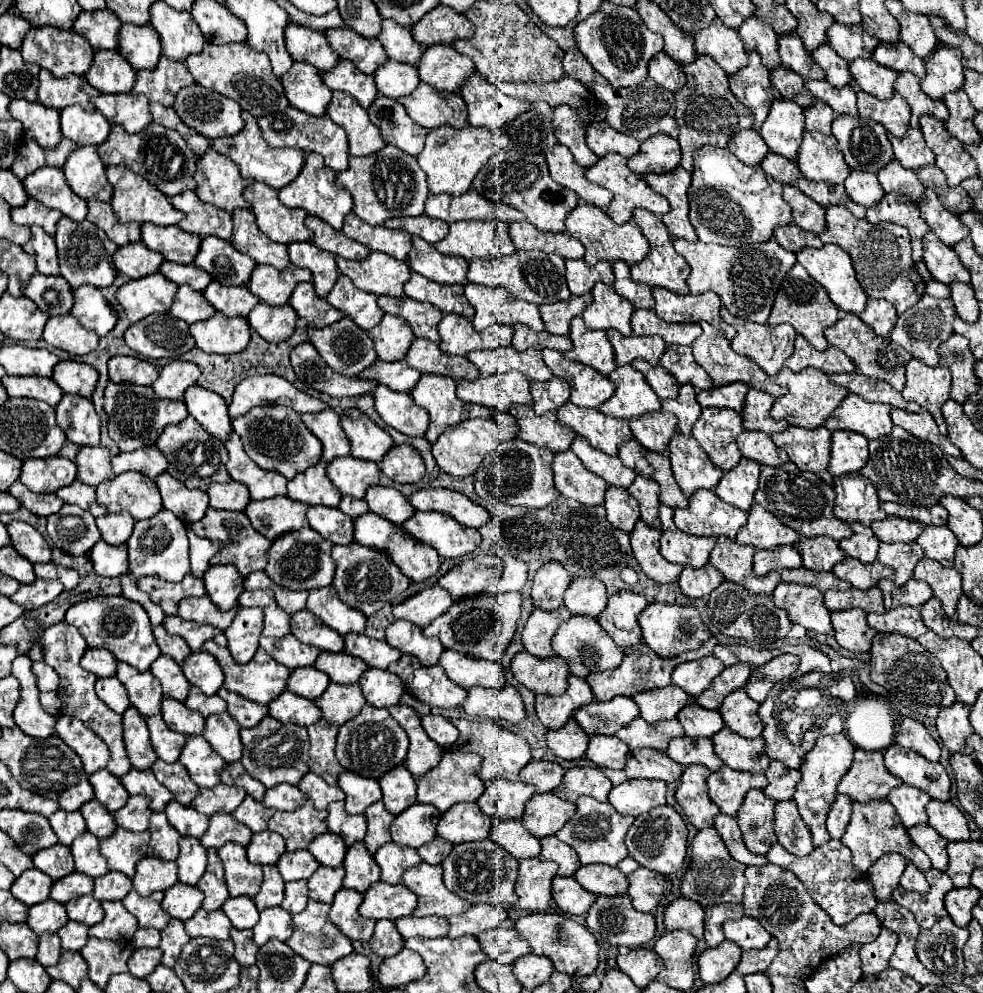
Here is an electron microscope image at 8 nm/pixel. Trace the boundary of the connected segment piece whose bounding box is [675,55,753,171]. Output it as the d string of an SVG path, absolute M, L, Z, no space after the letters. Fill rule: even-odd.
M697 55L697 59L689 65L683 65L683 71L687 75L687 83L683 89L675 91L675 101L677 101L677 111L675 119L679 125L679 145L681 145L681 167L687 171L693 171L693 153L703 147L703 145L713 145L713 147L725 147L729 137L737 129L751 129L753 125L753 115L745 105L729 93L729 83L727 83L727 73L719 69L719 65L707 57L707 55Z

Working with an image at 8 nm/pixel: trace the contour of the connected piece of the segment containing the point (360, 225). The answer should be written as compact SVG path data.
M349 213L343 221L343 233L371 251L387 253L399 261L407 261L411 249L411 235L403 233L401 229L387 229L387 227L373 227L363 223L355 213Z

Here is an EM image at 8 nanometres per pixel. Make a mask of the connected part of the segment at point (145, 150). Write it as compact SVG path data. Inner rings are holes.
M149 123L139 133L127 133L121 125L113 125L109 139L97 147L97 153L105 167L109 165L125 165L133 169L137 175L145 177L151 185L155 185L167 197L183 193L187 189L195 189L193 173L197 169L197 157L185 145L179 133L165 129L157 123Z

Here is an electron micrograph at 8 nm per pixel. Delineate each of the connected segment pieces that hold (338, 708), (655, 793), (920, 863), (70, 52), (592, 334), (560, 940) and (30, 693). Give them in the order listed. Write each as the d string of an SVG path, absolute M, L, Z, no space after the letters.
M329 683L325 693L317 697L315 703L325 719L333 721L335 725L343 725L361 711L361 707L365 705L365 697L359 689L359 683Z
M625 781L609 791L609 803L621 815L637 817L653 807L665 805L665 781Z
M887 799L867 801L867 803L853 803L853 813L851 813L851 819L849 819L845 835L841 837L841 843L851 849L851 853L853 853L853 865L859 871L867 871L881 855L893 853L893 851L905 855L923 873L927 873L931 869L929 857L917 845L913 845L913 841L907 835L907 829L903 827L903 823L899 819L895 807Z
M37 27L31 29L21 45L21 55L31 61L37 63L43 69L49 69L55 77L65 77L69 73L77 73L77 75L85 75L91 61L93 61L93 47L89 45L89 41L85 41L85 37L77 35L75 31L61 31L61 29L53 29L53 27Z
M579 315L571 321L569 337L573 341L573 349L565 351L563 353L565 357L585 363L599 371L601 375L609 375L617 367L613 347L609 345L605 333L589 329Z
M531 913L531 915L523 915L521 919L517 919L515 927L521 933L521 937L531 945L531 953L549 957L557 971L569 973L571 977L579 977L579 975L587 977L599 965L597 939L587 927L579 925L573 919L567 919L557 913Z
M19 655L13 661L11 675L17 677L21 683L21 701L17 703L17 709L13 713L15 725L23 733L37 737L37 739L45 739L45 737L55 735L55 729L53 729L55 717L45 713L41 709L41 703L39 703L37 683L35 683L35 677L31 673L31 659L27 655Z

